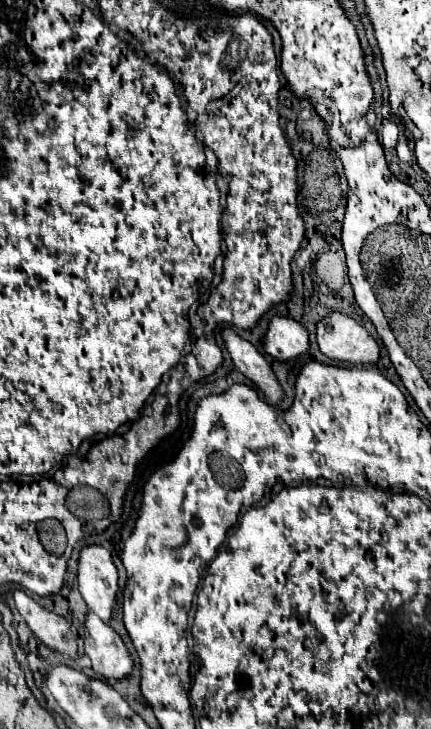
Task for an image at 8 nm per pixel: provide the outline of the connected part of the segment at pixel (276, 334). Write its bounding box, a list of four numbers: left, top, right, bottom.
[263,316,309,362]

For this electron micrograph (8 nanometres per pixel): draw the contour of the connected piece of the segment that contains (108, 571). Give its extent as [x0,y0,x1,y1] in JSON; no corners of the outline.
[79,546,119,622]

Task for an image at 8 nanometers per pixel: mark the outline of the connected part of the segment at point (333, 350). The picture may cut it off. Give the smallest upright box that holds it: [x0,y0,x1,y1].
[317,312,379,364]

